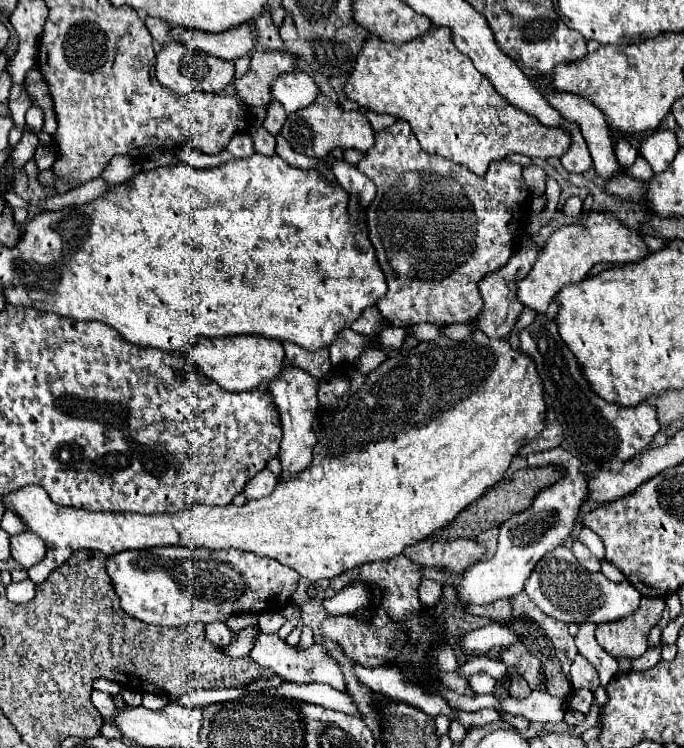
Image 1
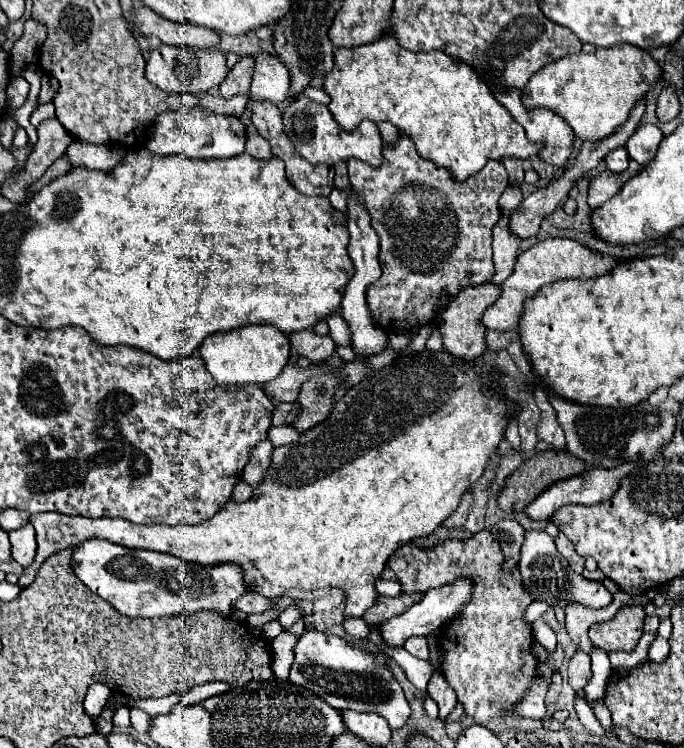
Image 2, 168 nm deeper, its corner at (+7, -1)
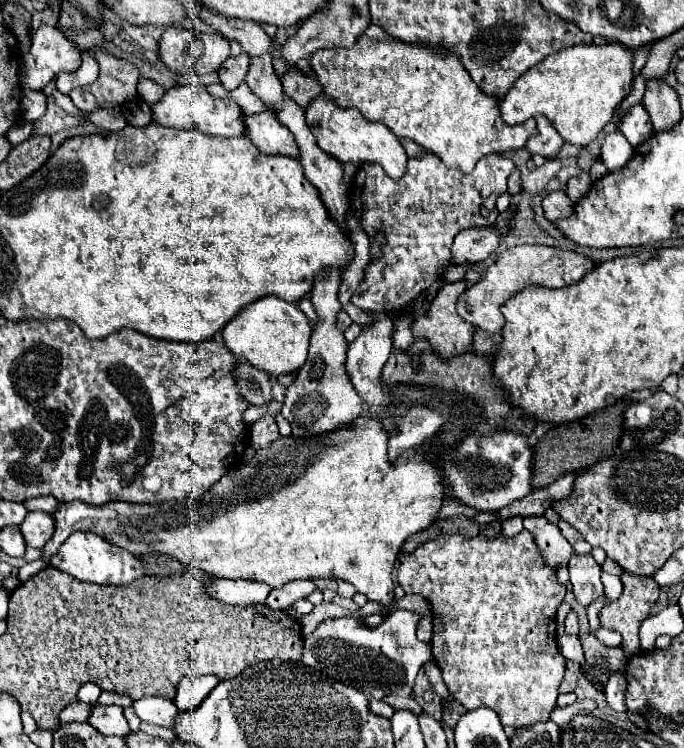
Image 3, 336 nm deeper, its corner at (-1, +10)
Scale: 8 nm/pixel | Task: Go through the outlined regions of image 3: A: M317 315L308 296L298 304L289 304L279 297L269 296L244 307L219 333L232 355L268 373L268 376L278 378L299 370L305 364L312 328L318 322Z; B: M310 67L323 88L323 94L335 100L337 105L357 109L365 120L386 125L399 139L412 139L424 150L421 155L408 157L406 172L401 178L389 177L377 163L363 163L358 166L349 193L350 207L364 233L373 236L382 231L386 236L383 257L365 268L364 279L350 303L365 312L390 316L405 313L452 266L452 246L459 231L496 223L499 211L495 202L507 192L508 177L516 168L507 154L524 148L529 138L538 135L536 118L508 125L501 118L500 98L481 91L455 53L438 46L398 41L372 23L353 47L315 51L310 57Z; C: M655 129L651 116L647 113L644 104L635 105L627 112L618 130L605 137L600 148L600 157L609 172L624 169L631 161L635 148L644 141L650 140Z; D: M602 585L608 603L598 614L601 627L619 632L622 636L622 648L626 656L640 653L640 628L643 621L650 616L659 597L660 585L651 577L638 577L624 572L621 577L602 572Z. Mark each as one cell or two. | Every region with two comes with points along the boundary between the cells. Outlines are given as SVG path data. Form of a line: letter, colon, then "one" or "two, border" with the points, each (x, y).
A: two, border (297, 304), (305, 315), (313, 325)
B: two, border (424, 150), (434, 152), (450, 167), (458, 168), (466, 173), (489, 152), (506, 154)
C: two, border (619, 129), (626, 139), (634, 148)
D: two, border (620, 577), (621, 592), (615, 600), (608, 602)

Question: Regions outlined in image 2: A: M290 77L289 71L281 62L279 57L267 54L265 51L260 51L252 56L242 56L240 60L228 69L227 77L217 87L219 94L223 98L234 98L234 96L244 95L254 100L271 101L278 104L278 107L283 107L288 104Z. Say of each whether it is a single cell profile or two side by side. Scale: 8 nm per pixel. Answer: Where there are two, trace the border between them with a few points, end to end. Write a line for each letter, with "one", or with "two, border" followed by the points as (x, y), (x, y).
A: two, border (252, 56), (253, 64), (248, 96)

